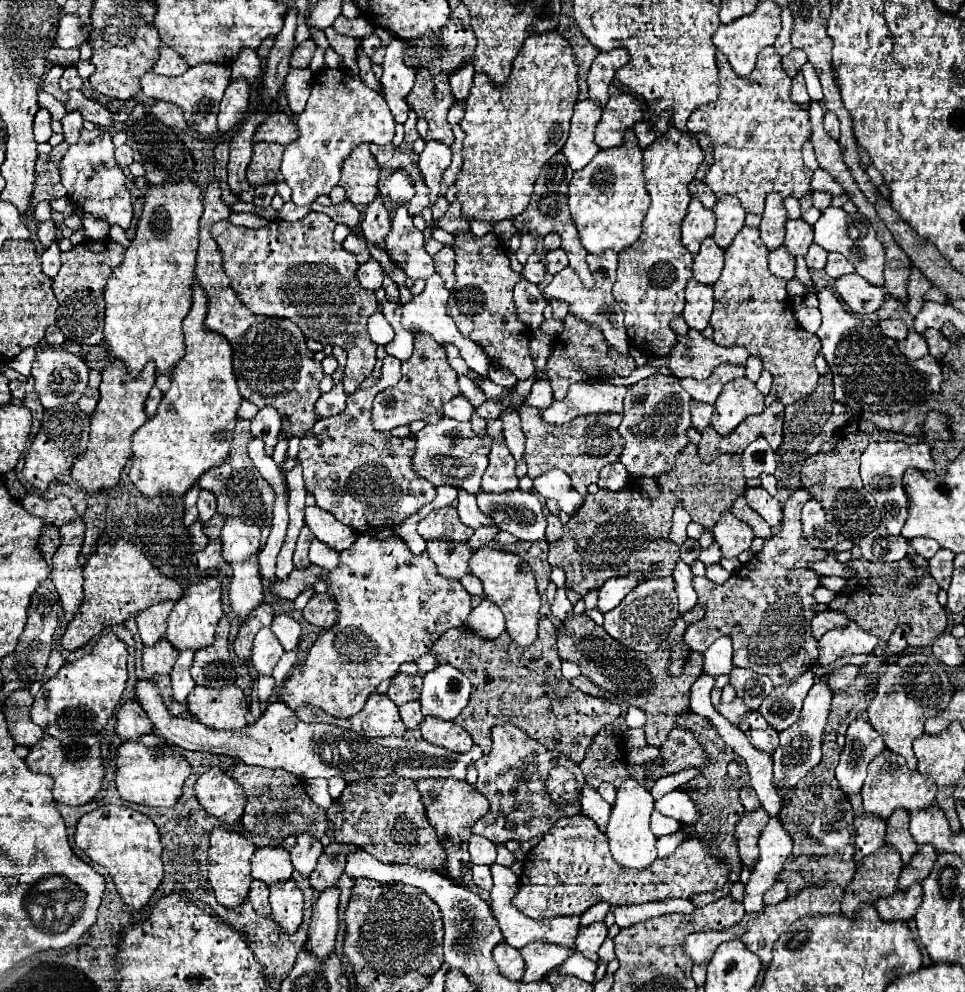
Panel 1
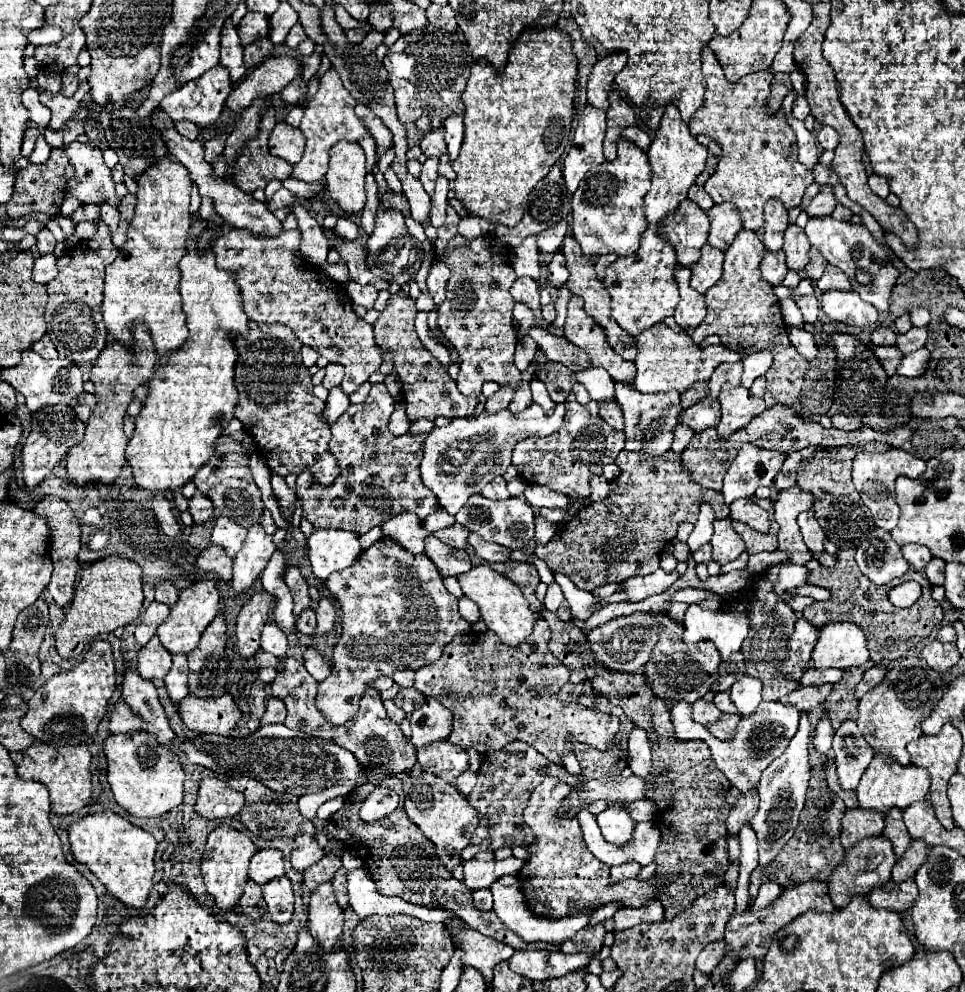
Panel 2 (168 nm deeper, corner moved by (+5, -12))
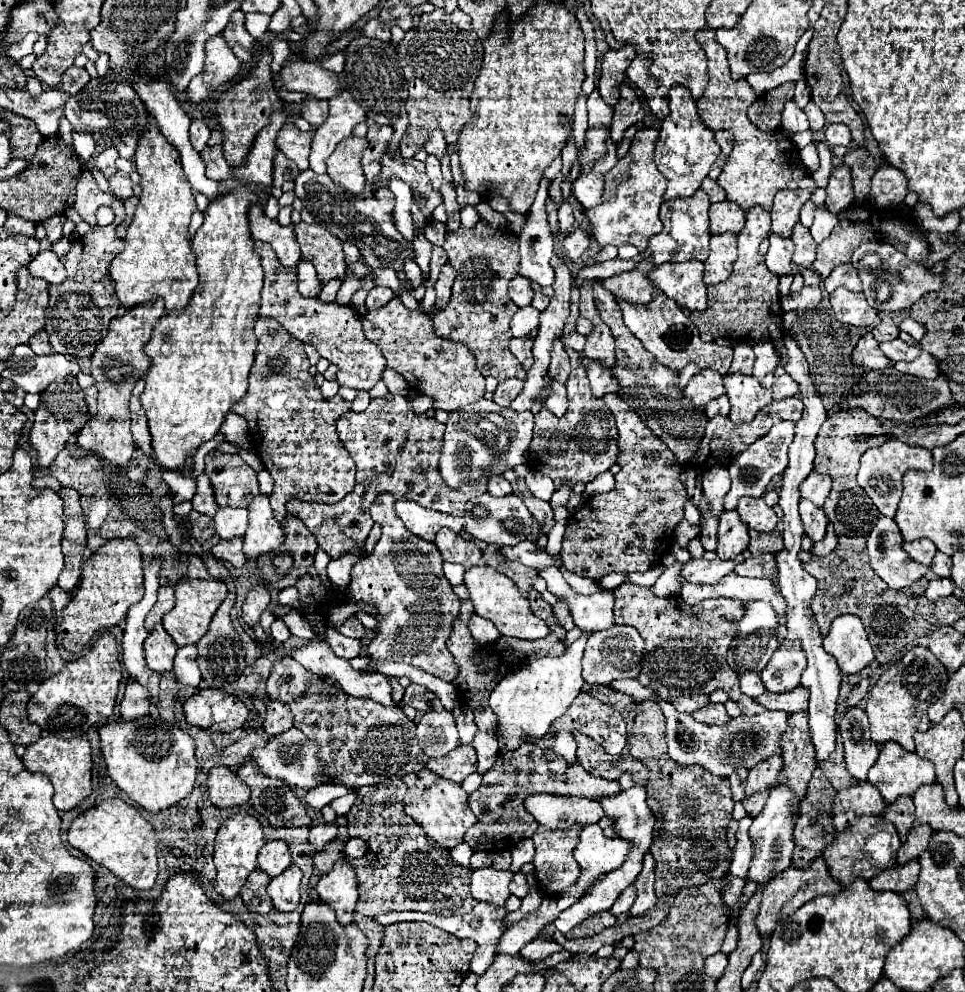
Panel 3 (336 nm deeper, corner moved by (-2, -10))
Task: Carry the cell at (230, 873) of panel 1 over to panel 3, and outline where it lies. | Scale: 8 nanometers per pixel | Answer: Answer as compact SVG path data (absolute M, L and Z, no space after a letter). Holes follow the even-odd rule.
M235 813L231 815L217 831L215 839L215 865L217 865L217 877L215 877L215 891L221 893L225 899L233 899L239 895L239 889L245 885L249 873L257 867L257 853L265 843L263 827L261 823L249 815L249 813Z

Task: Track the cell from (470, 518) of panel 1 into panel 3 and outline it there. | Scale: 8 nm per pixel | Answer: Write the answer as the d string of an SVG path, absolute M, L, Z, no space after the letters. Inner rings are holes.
M521 541L519 545L515 547L503 547L501 549L503 557L509 559L509 561L519 561L535 571L541 571L545 567L561 567L561 559L553 559L545 549L537 547L533 541Z

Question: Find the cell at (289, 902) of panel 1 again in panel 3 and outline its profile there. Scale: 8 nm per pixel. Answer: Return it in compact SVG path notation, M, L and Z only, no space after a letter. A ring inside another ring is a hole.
M289 865L279 877L271 879L267 893L273 899L273 905L283 911L291 911L299 905L299 885L303 871L297 865Z

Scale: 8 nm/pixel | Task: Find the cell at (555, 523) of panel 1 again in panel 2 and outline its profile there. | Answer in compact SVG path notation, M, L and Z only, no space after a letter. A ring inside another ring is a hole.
M540 515L534 519L534 523L536 523L536 537L534 537L536 543L542 543L542 545L550 543L550 541L552 541L552 535L556 535L558 525L546 521L546 519L540 517Z

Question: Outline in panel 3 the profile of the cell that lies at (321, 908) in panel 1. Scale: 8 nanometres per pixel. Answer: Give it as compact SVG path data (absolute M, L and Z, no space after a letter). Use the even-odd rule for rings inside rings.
M347 859L337 861L335 867L319 879L317 891L321 901L337 913L337 921L341 925L349 925L353 921L359 891L357 891L355 867Z

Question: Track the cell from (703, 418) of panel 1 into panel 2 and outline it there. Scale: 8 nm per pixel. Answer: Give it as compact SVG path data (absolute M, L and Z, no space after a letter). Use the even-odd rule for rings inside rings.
M702 399L700 403L682 411L682 425L690 427L694 433L720 423L720 405L718 399Z

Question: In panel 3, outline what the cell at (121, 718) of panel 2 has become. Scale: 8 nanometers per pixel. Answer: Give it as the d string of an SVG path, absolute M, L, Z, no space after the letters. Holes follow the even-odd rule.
M129 681L125 689L125 697L121 701L121 717L123 719L137 719L149 713L151 707L151 695L149 691L139 685L137 681Z

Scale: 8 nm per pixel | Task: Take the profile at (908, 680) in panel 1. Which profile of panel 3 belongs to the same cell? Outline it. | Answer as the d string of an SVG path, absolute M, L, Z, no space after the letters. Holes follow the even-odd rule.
M917 645L915 649L905 651L899 661L891 663L889 669L873 681L865 697L865 711L871 723L871 739L877 745L897 741L907 751L915 751L913 733L931 727L927 707L943 695L945 685L947 685L947 669L937 661L937 657L927 647Z

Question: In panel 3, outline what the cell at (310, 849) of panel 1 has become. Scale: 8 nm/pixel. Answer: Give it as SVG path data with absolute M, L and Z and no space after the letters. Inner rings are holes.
M319 823L309 831L309 843L319 851L337 835L337 823Z

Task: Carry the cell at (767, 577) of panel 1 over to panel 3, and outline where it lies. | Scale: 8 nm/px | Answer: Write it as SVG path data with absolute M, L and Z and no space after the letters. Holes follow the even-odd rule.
M809 473L801 485L801 497L813 501L817 507L823 507L831 491L831 477L823 473Z

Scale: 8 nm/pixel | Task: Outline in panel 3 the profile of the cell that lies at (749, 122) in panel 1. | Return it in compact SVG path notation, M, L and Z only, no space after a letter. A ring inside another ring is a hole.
M703 27L699 33L695 33L695 39L703 47L707 55L707 75L709 85L701 99L697 101L701 119L709 125L709 129L729 129L735 135L733 151L717 179L717 183L725 189L727 199L741 205L745 211L753 205L761 205L763 209L771 211L773 197L781 189L807 189L815 191L815 181L811 179L811 173L805 169L805 165L799 159L799 149L793 145L793 141L777 129L775 133L763 133L761 129L755 129L751 121L747 119L747 107L757 99L755 91L749 89L747 81L733 81L729 73L727 53L719 43L715 41L715 31L711 27Z

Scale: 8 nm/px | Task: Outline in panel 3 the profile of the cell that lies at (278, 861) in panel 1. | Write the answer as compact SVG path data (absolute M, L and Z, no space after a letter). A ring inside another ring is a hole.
M283 839L267 841L259 851L259 867L269 875L277 877L291 865L291 851Z

